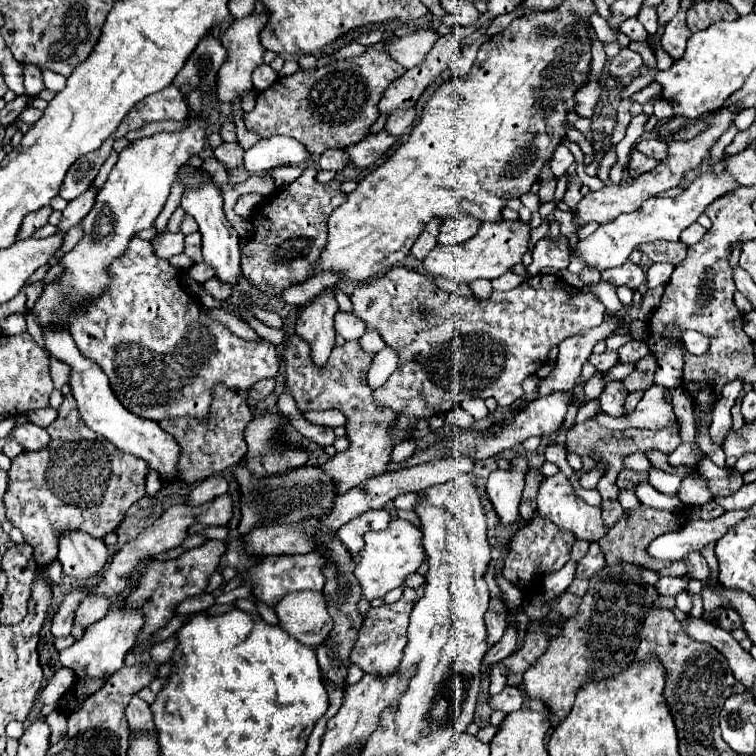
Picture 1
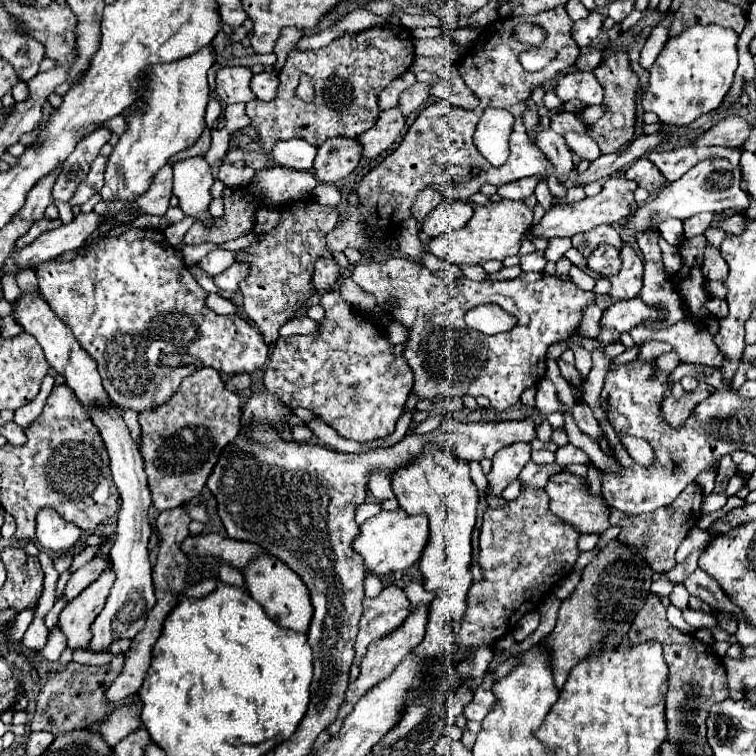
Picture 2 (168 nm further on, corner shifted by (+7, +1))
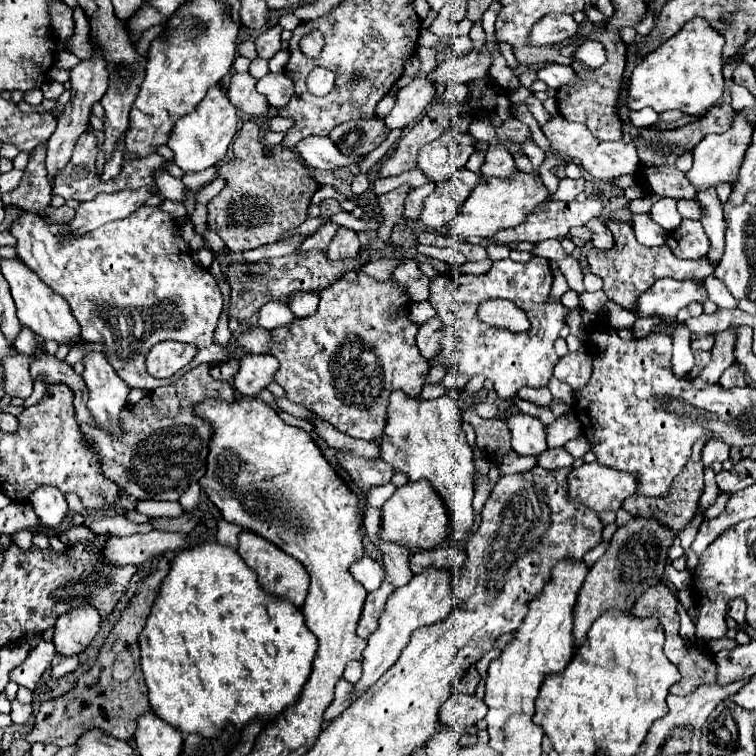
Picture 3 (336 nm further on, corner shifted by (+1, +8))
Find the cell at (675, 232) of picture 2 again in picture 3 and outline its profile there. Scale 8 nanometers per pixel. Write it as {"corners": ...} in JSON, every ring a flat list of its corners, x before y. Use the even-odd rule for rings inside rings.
{"corners":[[660,198,652,210,650,216,654,222,658,222,666,232,672,232,674,228,678,228,678,224,682,222,682,216,676,210,676,200,674,198]]}

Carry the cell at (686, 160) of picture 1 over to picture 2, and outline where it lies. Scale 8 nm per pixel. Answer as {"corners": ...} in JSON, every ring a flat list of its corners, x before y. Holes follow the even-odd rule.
{"corners":[[612,177,612,179,608,179,604,183,602,191,596,197,586,197,580,203,556,203,556,205,552,205,544,213,544,217,538,223,534,223,530,227,530,239,534,239,534,237,544,237,544,239,552,239,552,237,572,237,576,233,590,231,592,227,602,225,602,223,606,223,606,225,620,223,632,211,632,205,634,205,634,189,636,187,638,185,632,183,630,179]]}

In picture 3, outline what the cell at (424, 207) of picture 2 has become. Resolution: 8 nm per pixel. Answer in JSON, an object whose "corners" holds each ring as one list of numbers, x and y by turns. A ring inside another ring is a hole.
{"corners":[[450,128,432,144,426,144,418,154,418,168,432,184,448,182,454,174,466,166,474,152,474,138,470,134]]}

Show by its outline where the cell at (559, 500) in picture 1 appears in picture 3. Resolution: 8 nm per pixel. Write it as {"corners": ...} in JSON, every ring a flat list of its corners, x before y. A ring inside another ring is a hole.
{"corners":[[598,462,572,468,568,474,568,498,588,510,616,512,622,502,634,494,634,476,614,472]]}

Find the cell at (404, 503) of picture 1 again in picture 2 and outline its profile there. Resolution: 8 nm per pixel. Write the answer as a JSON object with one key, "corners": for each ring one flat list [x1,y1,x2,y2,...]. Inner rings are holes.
{"corners":[[372,471,372,475,368,475,368,489,380,501,394,497,390,487,390,477,386,477,382,471]]}

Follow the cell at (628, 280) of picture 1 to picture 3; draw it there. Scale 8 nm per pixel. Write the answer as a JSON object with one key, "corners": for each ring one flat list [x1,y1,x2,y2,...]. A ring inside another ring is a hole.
{"corners":[[596,218,596,220,590,220,588,228,594,232,592,234,592,246,598,250,608,250,610,246,614,246,614,238,612,238,612,232]]}

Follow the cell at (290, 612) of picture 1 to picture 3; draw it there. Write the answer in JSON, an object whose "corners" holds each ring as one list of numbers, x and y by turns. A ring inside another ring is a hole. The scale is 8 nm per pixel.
{"corners":[[246,530,240,532,238,554,258,574,258,584,268,594,280,596,280,598,292,602,294,606,302,608,302,604,306,602,306,594,308,594,308,586,310,586,310,576,308,576,306,568,302,568,302,564,298,564,298,560,294,560,292,556,282,554,282,550,274,548,274,544,270,544,268,540,262,540,258,534,254,534,254,532,250,534]]}

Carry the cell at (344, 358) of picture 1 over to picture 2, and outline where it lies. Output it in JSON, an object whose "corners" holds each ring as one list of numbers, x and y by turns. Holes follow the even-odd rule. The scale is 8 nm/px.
{"corners":[[338,289,326,291,320,305,326,317,318,323,316,333,280,337,274,343,266,363,264,387,270,393,276,393,286,407,310,409,344,439,368,443,372,439,392,435,398,417,404,413,404,403,414,383,412,369,404,359,404,345,392,345,386,337,386,329,382,325,378,329,370,313,358,311,354,305,344,301]]}

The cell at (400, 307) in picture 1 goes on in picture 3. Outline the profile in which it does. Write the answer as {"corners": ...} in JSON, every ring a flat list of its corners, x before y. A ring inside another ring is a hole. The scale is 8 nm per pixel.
{"corners":[[510,258,500,260,500,262,494,262,490,272,486,272,482,276,438,274,438,276,430,278,430,298,428,298,428,302,436,310,436,318,442,322,442,330,446,332,446,346,440,348,440,352,432,360,428,360,430,368,444,366,446,372,460,370,468,378,482,374,484,378,494,382,494,390,500,398,514,398,518,394,518,390,524,388,524,386,532,386,532,388,546,386,548,380,552,378,554,364,558,362,558,356,554,352,554,342,560,336,560,330,566,326,566,316,570,312,560,300,558,302,550,300,550,290,552,290,552,272,550,272,550,264,548,264,546,258,534,258,534,260,524,262,524,264,514,262],[486,298,512,300,516,306,520,306,528,314,530,330,510,332,510,330,498,330,494,326,486,326,484,322,480,322,476,318,476,308]]}

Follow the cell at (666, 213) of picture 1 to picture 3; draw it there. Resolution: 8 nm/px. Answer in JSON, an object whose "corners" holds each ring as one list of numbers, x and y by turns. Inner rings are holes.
{"corners":[[736,114,734,128,730,128,730,132,708,134,706,138,702,138,702,142,694,148,694,166,692,166,692,170,686,172,688,182,698,192,704,192,704,190,710,190,710,188,718,188,724,182,734,186,736,180,738,180,738,172,740,172,740,164,742,164,744,152,746,152,746,148,750,144,750,136,752,136,750,130,752,130,752,126,742,116]]}

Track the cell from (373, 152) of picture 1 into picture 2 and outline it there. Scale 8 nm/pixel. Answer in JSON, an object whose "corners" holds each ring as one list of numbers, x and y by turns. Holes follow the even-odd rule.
{"corners":[[398,107,384,109,380,115,382,117,376,121,376,125,370,131,366,131,364,135,358,135,358,141,362,143,362,149,364,149,362,151,364,157,378,157,388,147,392,147,392,143,398,139,400,131,406,125,406,117,400,115]]}

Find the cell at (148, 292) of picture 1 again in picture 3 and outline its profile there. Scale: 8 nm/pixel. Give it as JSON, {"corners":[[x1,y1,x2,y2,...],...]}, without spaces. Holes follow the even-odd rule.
{"corners":[[142,206,122,220,104,224,102,228,96,228,94,232,88,232,86,236,74,240,60,240,60,224,46,224,42,216,30,212,22,212,22,216,12,224,10,230,18,240,18,258,28,268,32,268,44,280,44,284,48,284,70,304,72,314,82,328,82,336,104,346,106,360,112,364,116,374,128,384,128,388,152,392,158,386,174,384,180,376,184,376,198,364,216,366,226,362,234,350,242,350,246,354,266,354,272,348,272,332,260,326,246,326,246,330,234,340,236,346,220,346,214,342,214,330,222,310,222,294,218,290,216,278,192,260,188,244,180,238,178,224,170,216,166,216,158,206],[162,340,178,340,198,346,196,358,168,380,158,380,146,370,146,354,154,344]]}

